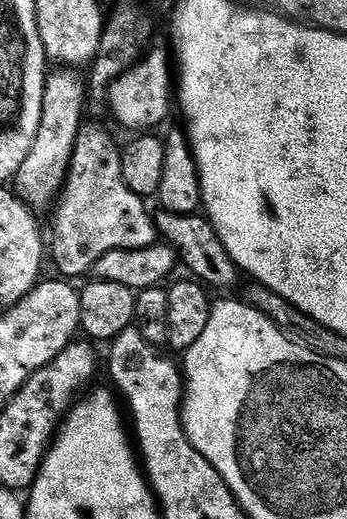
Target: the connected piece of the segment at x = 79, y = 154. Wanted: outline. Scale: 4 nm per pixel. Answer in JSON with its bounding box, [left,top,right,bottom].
[52,125,156,279]

